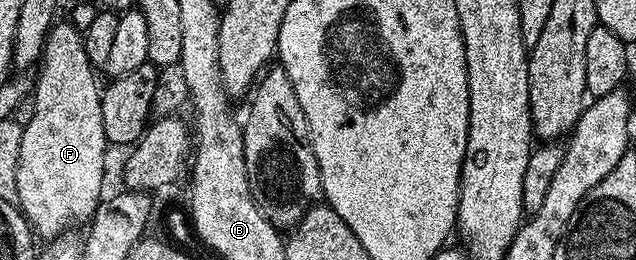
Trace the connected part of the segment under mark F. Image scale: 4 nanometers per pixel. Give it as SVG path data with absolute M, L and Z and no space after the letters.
M71 22L53 23L52 29L48 32L48 37L44 39L44 54L42 63L39 65L40 77L37 75L34 80L34 97L35 97L35 113L30 124L23 127L21 150L18 153L17 162L17 196L18 206L24 213L24 217L28 219L29 225L34 229L37 237L45 236L45 241L51 242L57 236L63 236L71 233L72 228L76 228L79 224L87 225L91 221L92 216L96 212L96 207L100 205L104 188L104 151L110 148L106 134L102 130L102 106L100 105L100 97L102 95L101 85L96 85L97 69L90 62L90 58L86 58L86 50L84 49L84 38L82 33L76 29Z

